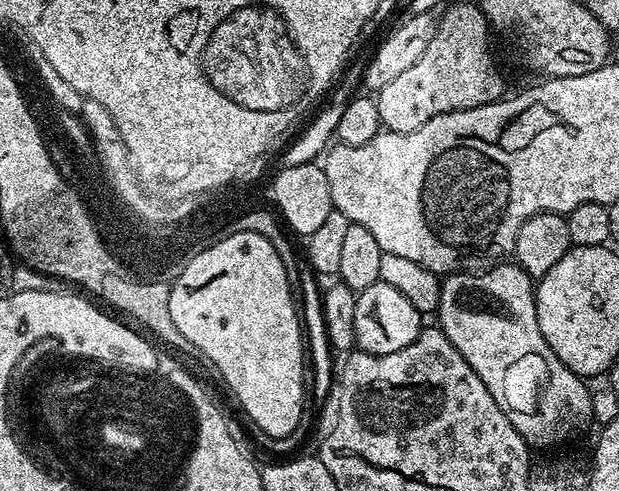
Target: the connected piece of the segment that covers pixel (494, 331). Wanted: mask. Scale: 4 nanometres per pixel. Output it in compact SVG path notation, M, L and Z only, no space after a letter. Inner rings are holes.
M503 261L492 271L483 271L480 275L468 273L451 273L439 284L438 326L447 334L449 341L469 361L469 365L485 381L485 389L493 393L493 401L509 417L513 429L521 433L528 448L555 447L566 439L583 431L594 420L597 408L593 402L592 392L582 378L570 371L566 365L549 349L545 337L541 333L541 325L537 325L537 309L535 308L535 287L532 276L522 267L511 261Z

